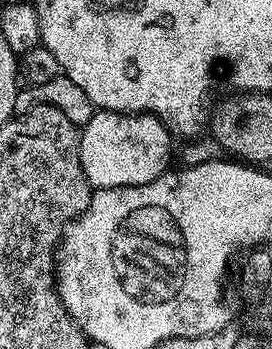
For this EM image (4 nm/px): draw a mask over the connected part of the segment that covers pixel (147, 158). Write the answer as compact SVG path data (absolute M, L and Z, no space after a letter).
M93 112L80 129L82 171L93 190L150 183L169 172L173 134L150 113Z

